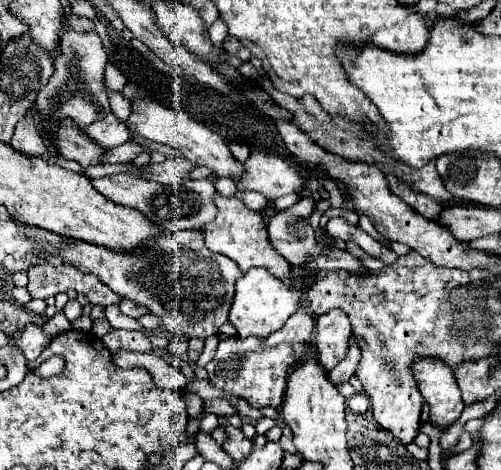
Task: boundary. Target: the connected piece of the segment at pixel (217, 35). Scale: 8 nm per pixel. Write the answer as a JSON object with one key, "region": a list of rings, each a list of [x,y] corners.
{"region":[[[216,19],[216,21],[208,27],[208,37],[214,41],[216,47],[222,45],[222,41],[226,39],[226,35],[228,35],[228,29],[226,29],[226,23],[224,23],[222,19]]]}

